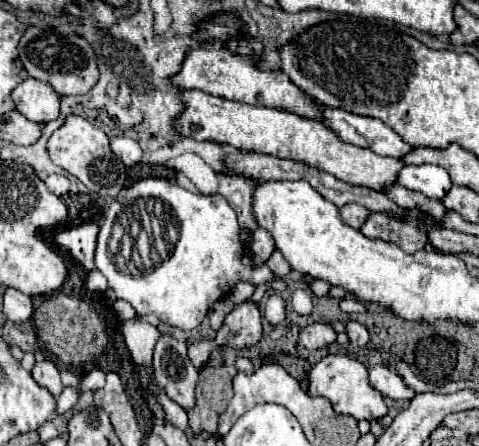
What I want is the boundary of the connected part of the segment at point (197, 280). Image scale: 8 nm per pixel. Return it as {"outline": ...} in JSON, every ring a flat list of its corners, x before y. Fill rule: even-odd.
{"outline":[[142,179,128,187,108,211,108,219,98,235,96,249,96,267,108,279,108,285,116,291,118,299,128,301,138,315,154,313,162,323,190,331,202,323,208,315,208,309,214,301,228,295,238,281,250,281,252,285,264,285,274,281,274,273,262,265,252,269,250,257,244,253,244,243,240,239,240,225,234,209,222,195,202,195,190,193,184,187,170,183,168,179],[138,197,156,197,156,209,162,213,160,223,164,237,176,237,176,245,166,261,156,269,142,275,130,275,116,269,114,261,108,255,108,239,114,217,130,201]]}

